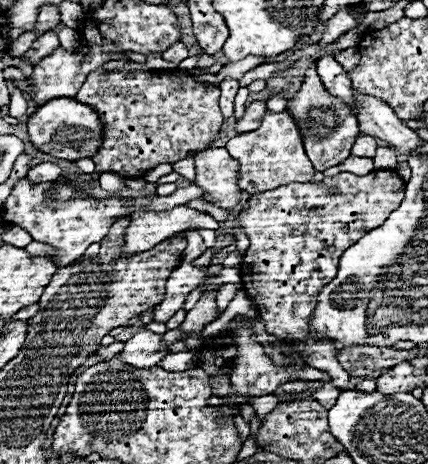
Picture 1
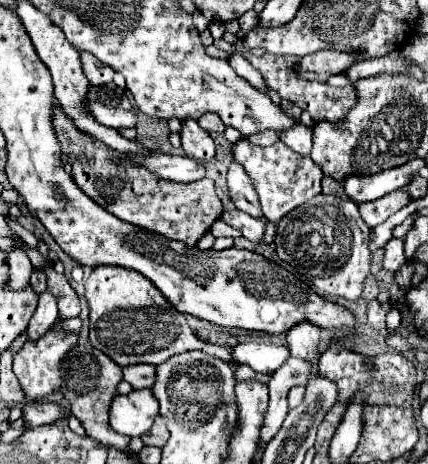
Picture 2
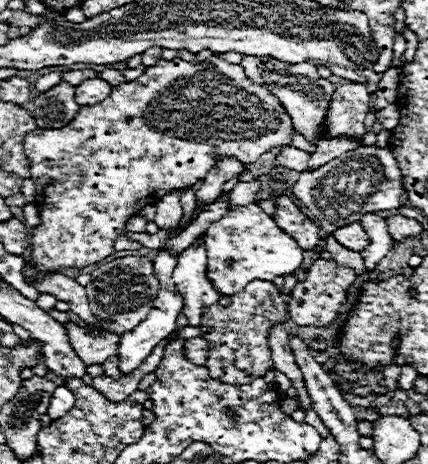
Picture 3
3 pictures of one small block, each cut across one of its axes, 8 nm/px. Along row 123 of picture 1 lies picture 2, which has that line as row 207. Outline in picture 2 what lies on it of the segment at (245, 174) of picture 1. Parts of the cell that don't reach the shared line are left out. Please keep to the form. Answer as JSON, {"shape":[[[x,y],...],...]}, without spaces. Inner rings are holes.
{"shape":[[[246,138],[232,144],[232,158],[244,166],[246,174],[252,178],[252,184],[258,192],[260,206],[264,212],[264,218],[270,222],[278,222],[284,214],[288,214],[292,208],[308,202],[316,194],[320,194],[320,180],[322,170],[316,162],[312,162],[308,156],[292,152],[282,140],[278,140],[272,146],[254,146]]]}

